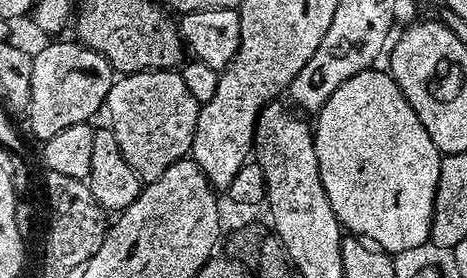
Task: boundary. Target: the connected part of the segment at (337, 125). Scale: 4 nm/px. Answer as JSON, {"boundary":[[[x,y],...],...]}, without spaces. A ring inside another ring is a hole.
{"boundary":[[[377,71],[360,72],[347,78],[347,82],[327,98],[315,116],[313,141],[323,190],[327,190],[331,210],[335,210],[335,218],[342,229],[354,236],[365,237],[387,253],[398,254],[430,243],[443,155],[390,73]]]}

